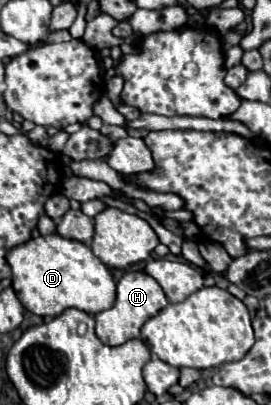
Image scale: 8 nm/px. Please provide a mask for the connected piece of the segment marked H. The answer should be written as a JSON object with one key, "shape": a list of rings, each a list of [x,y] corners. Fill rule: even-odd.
{"shape":[[[129,271],[117,283],[117,301],[115,301],[115,305],[111,309],[95,315],[97,337],[109,347],[117,347],[117,345],[123,345],[129,339],[137,339],[143,323],[147,319],[155,317],[155,313],[159,313],[167,303],[169,301],[165,297],[161,285],[153,277],[149,277],[147,273],[141,273],[141,271],[139,273]]]}

